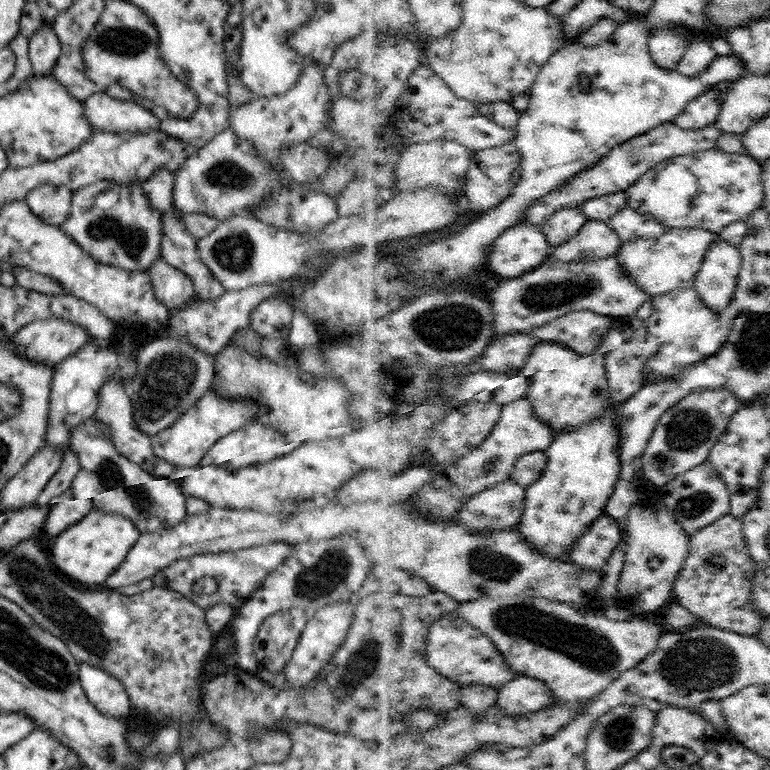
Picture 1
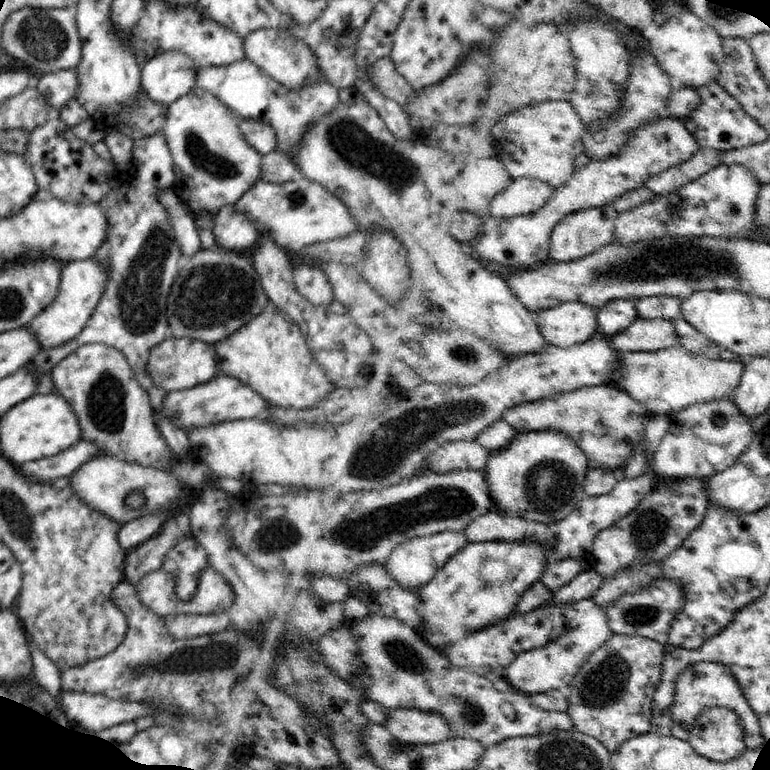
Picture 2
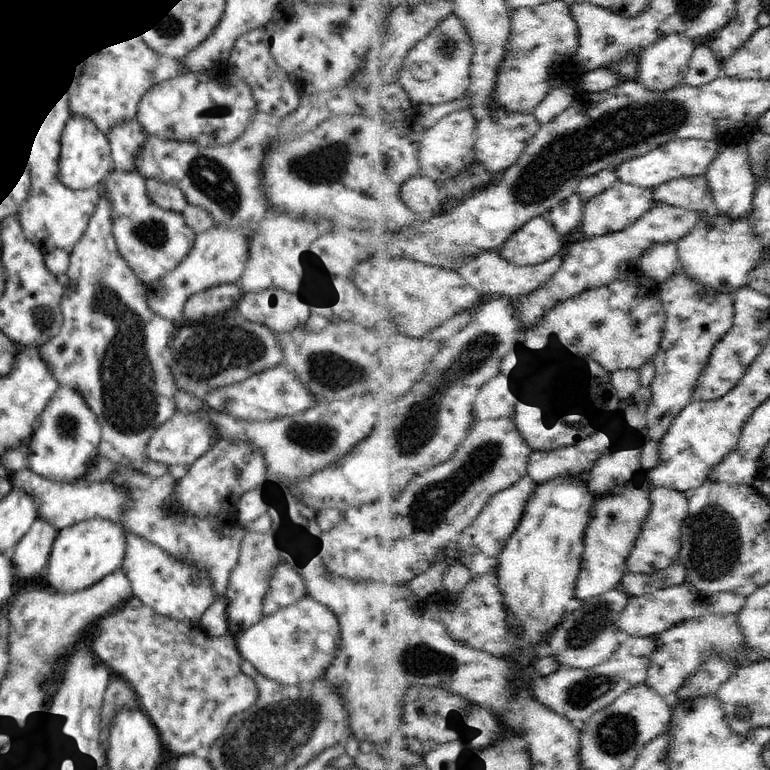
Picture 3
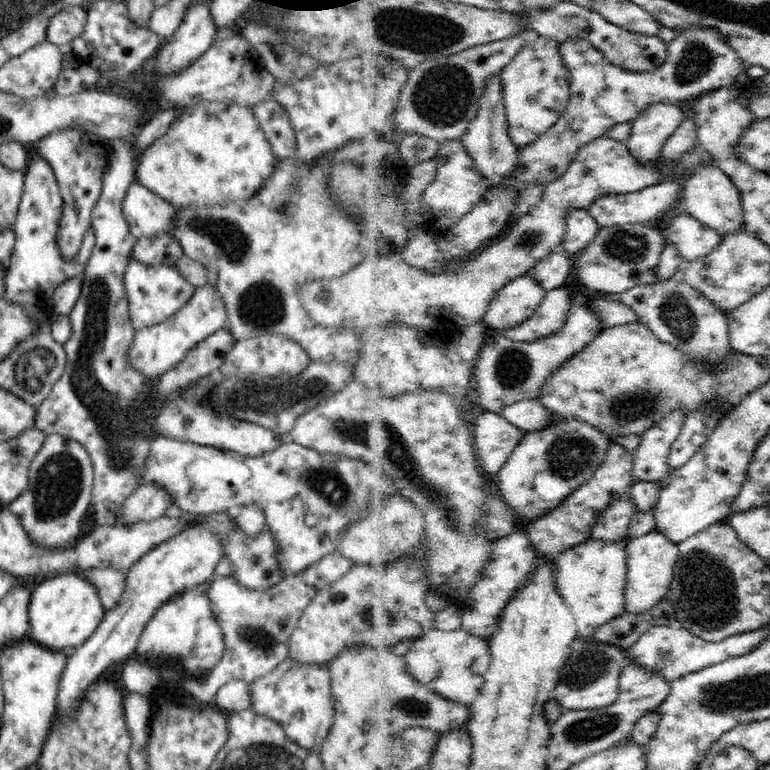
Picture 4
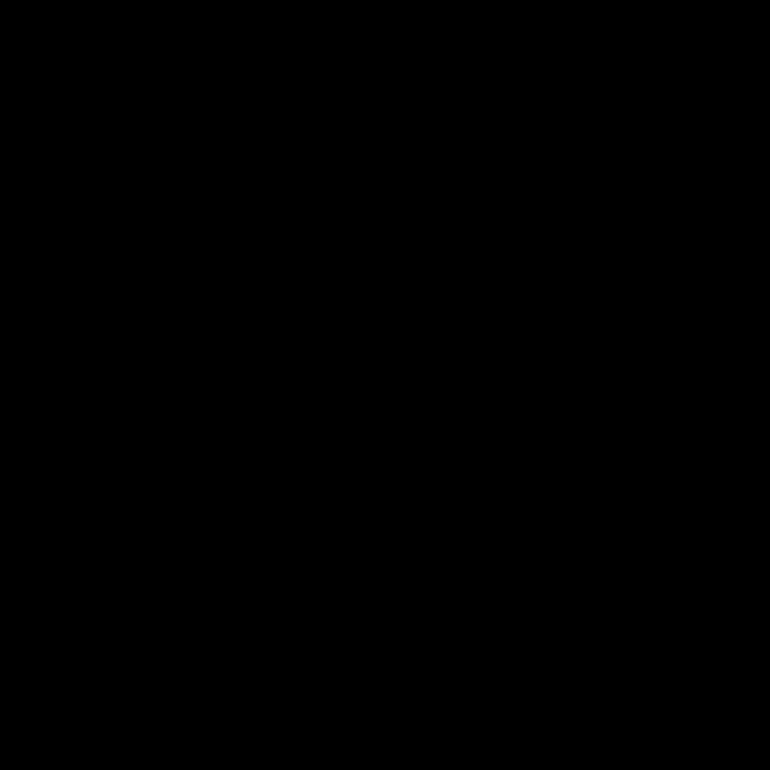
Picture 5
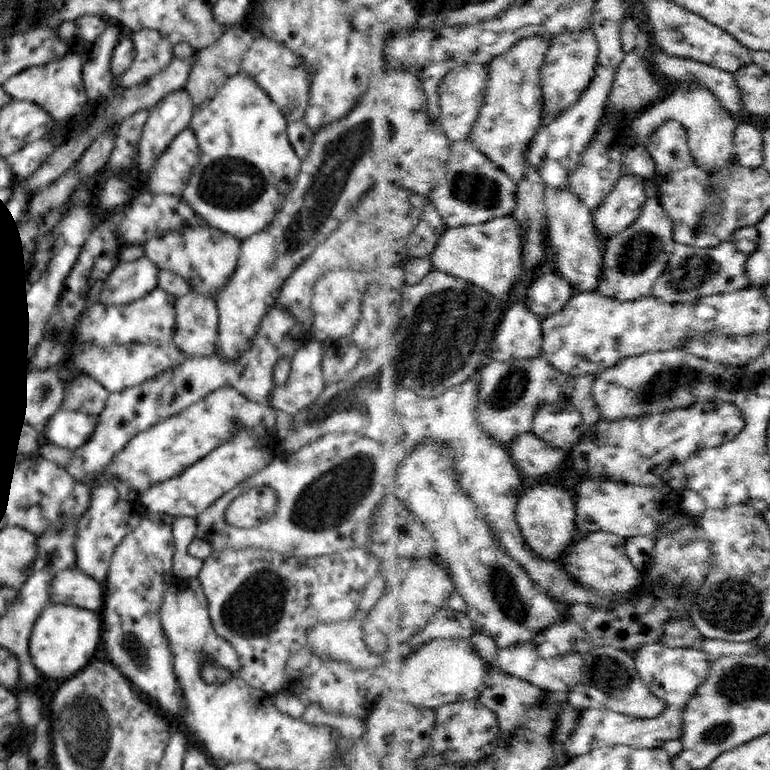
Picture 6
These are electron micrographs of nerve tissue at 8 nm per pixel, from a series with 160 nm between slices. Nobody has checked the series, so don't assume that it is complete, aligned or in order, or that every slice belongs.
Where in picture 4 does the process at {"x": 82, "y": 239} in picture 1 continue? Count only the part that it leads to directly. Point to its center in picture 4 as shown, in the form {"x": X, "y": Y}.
{"x": 155, "y": 294}

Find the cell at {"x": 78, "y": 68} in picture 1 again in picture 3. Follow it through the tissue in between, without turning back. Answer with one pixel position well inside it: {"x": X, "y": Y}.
{"x": 119, "y": 69}

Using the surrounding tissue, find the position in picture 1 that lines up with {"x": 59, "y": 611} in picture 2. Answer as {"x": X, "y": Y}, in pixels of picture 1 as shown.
{"x": 179, "y": 717}

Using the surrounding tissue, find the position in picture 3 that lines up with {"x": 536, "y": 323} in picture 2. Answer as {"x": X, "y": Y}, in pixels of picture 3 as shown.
{"x": 503, "y": 247}

